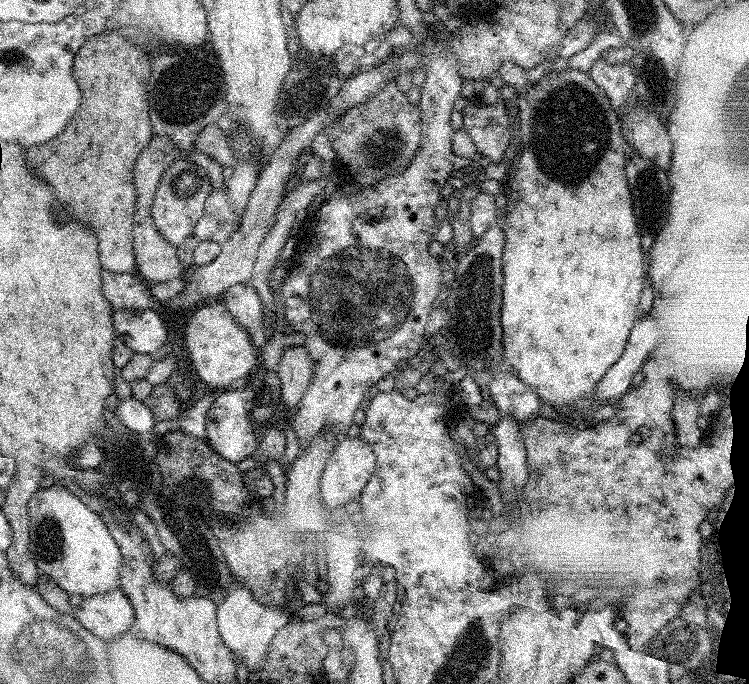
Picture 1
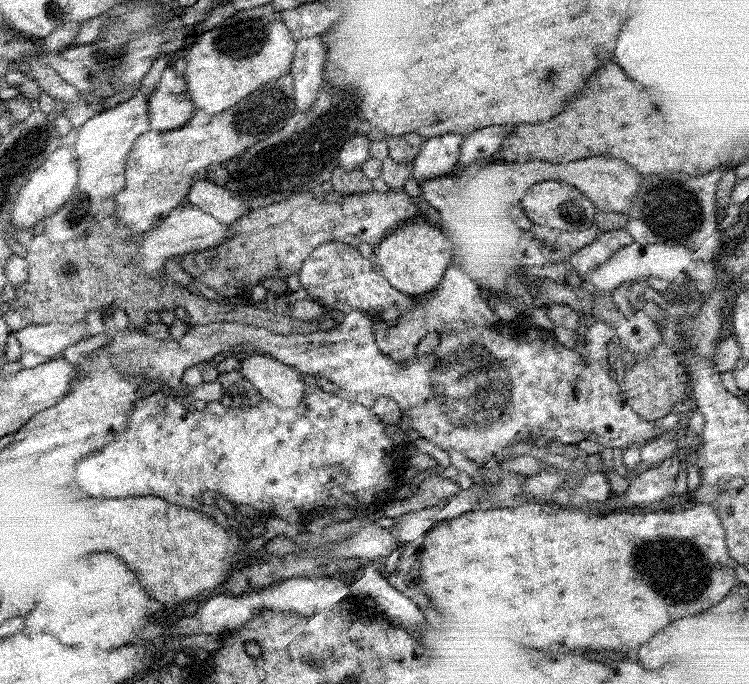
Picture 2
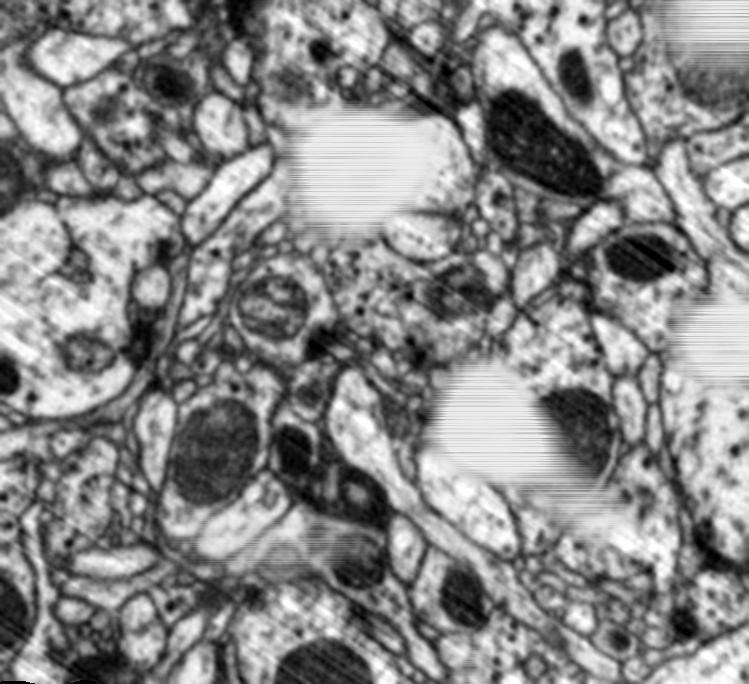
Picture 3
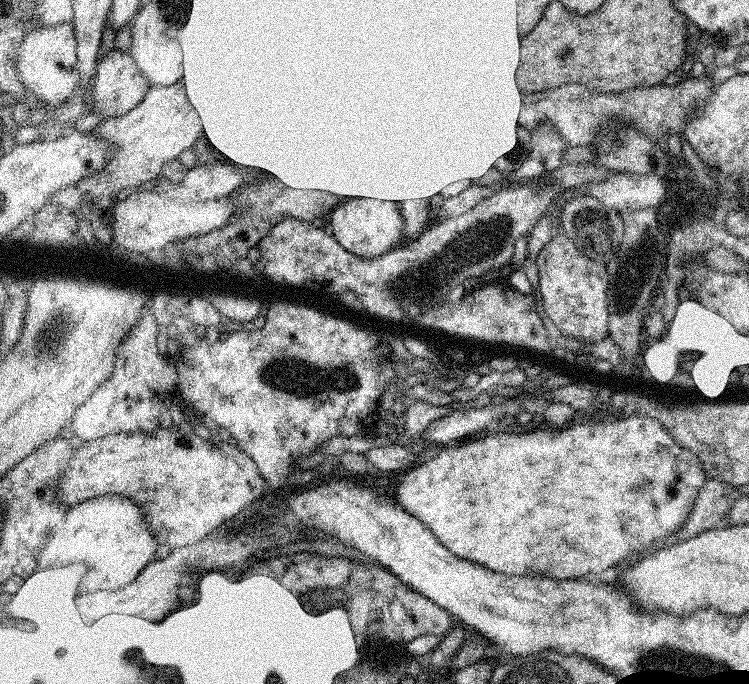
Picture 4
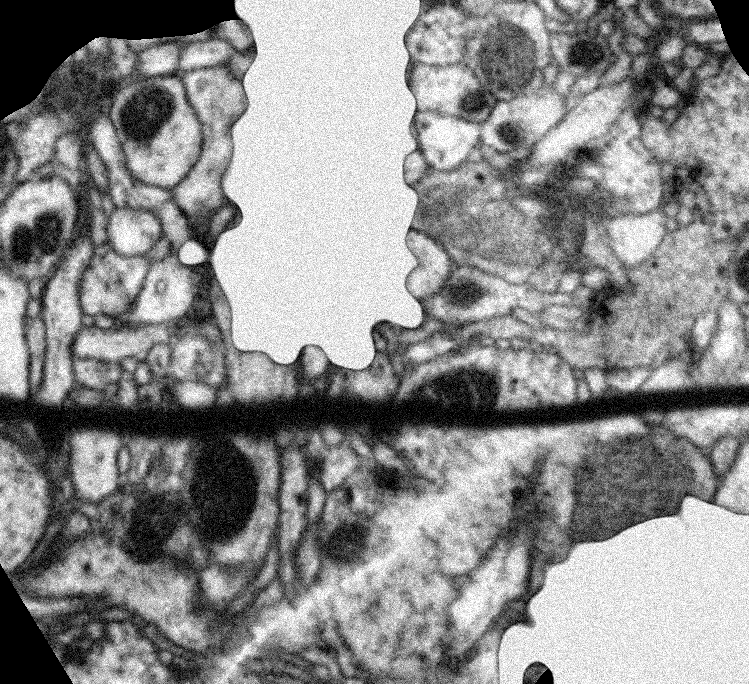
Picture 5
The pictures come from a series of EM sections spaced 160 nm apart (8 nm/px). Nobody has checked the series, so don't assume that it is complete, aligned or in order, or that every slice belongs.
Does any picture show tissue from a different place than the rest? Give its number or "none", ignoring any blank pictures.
3

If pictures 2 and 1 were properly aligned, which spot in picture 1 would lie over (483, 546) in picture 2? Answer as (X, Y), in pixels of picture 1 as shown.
(539, 311)

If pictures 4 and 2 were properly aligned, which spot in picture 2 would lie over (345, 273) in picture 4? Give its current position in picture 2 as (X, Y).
(394, 310)

